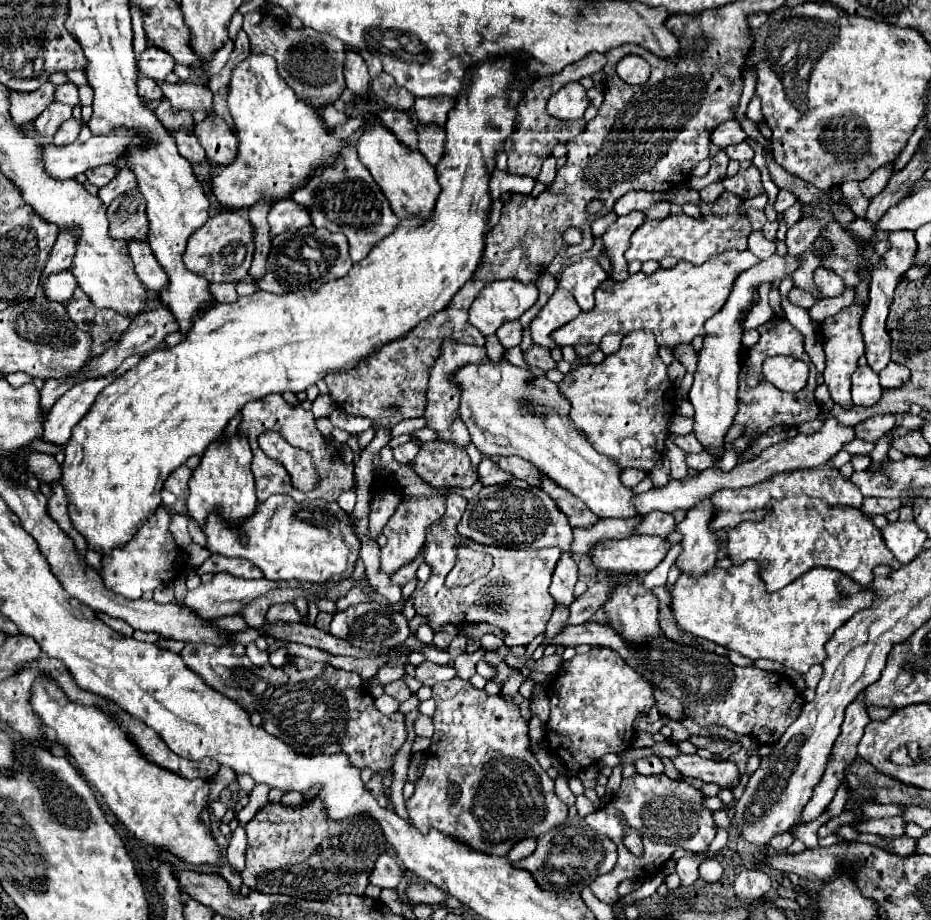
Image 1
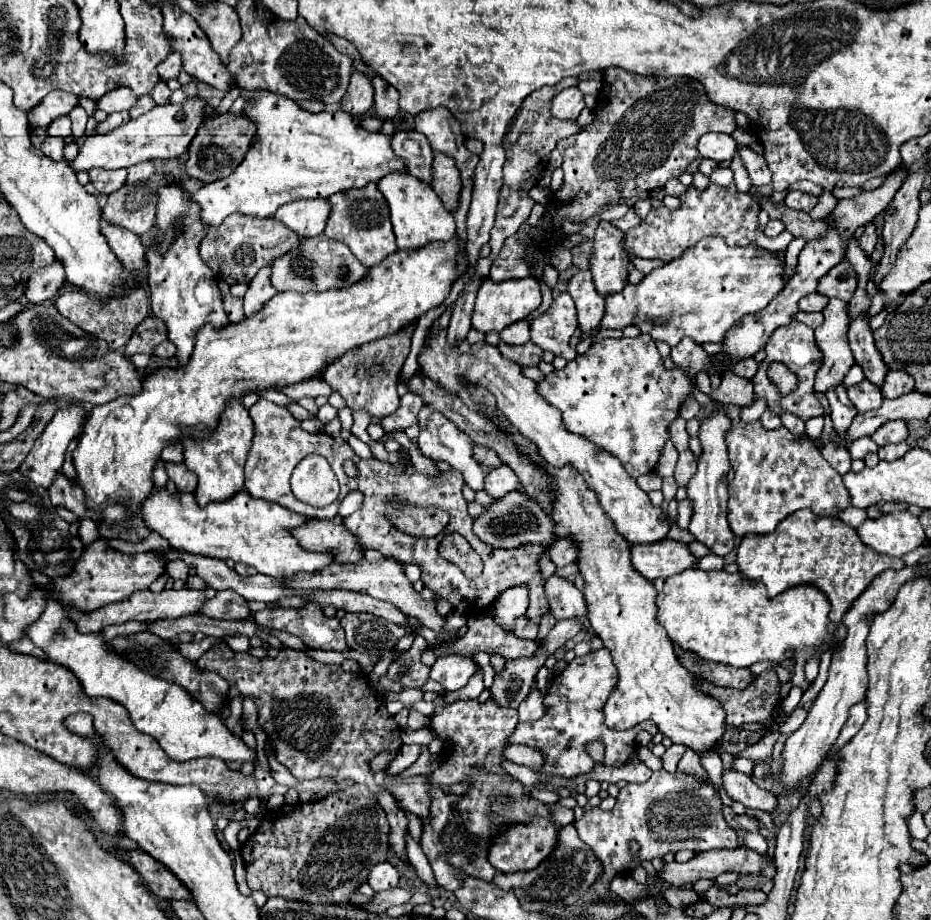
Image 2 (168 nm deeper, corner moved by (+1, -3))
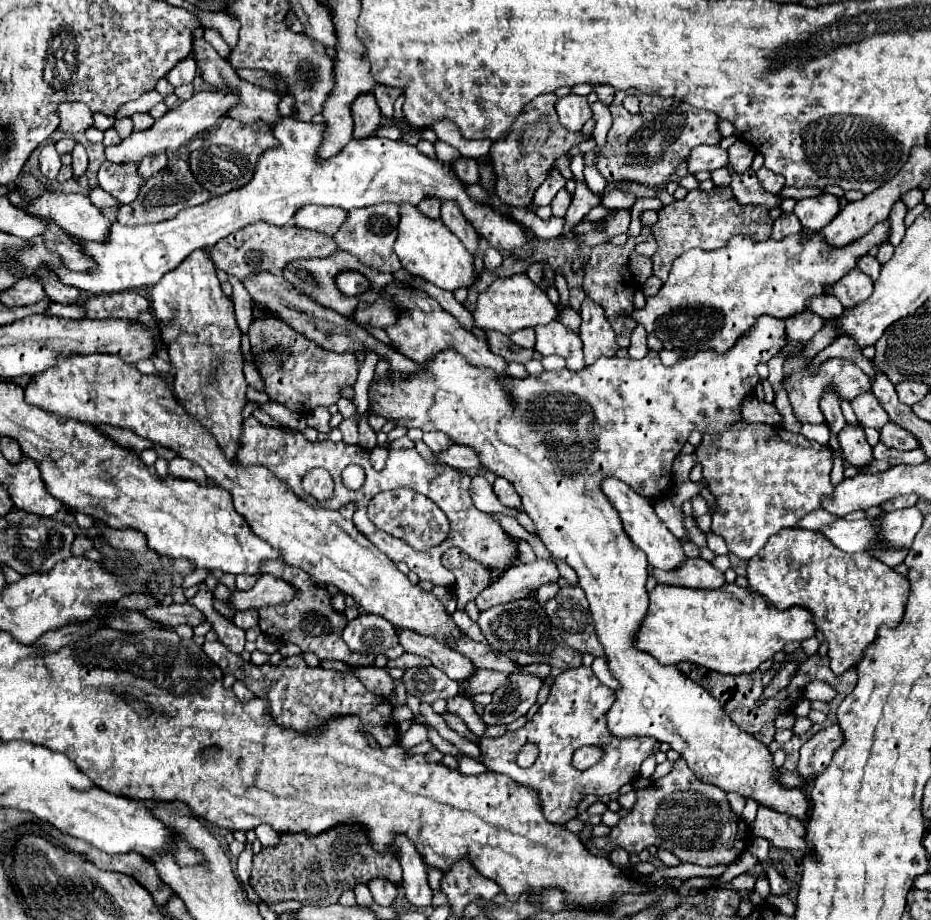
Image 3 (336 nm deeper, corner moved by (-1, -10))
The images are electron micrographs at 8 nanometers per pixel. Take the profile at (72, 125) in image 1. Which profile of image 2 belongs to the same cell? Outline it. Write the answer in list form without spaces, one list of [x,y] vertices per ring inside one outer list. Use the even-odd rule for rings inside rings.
[[[47,137],[43,143],[41,143],[41,151],[53,159],[53,161],[61,161],[63,159],[63,139],[55,139],[55,137]]]

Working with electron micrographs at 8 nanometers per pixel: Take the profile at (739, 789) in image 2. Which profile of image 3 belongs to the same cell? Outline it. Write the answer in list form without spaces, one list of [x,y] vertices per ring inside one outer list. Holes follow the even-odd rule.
[[[759,806],[749,828],[755,836],[767,838],[777,848],[789,848],[793,854],[805,854],[809,850],[809,844],[805,842],[805,826],[797,818],[781,814],[769,806]]]

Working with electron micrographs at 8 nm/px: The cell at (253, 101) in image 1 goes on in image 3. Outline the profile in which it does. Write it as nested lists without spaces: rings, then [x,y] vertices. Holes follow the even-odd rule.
[[[283,116],[277,124],[273,124],[273,136],[279,144],[273,146],[273,150],[265,150],[265,154],[261,154],[261,158],[257,160],[257,170],[245,186],[231,190],[229,194],[211,196],[207,202],[185,208],[175,218],[157,222],[153,226],[145,224],[133,228],[113,222],[107,242],[97,244],[83,240],[83,250],[97,262],[95,270],[83,274],[67,270],[61,258],[55,252],[47,250],[43,240],[37,236],[29,240],[29,250],[19,252],[23,272],[31,274],[41,266],[49,266],[59,274],[63,284],[75,286],[79,290],[91,294],[123,292],[129,288],[157,284],[167,272],[175,270],[193,250],[209,250],[221,238],[247,224],[263,220],[275,226],[289,226],[293,214],[307,204],[337,206],[343,210],[363,208],[381,202],[409,202],[417,206],[425,196],[437,196],[439,200],[457,200],[465,218],[491,246],[499,246],[499,252],[511,252],[523,258],[529,256],[529,240],[525,238],[523,226],[501,218],[501,212],[493,208],[479,208],[477,202],[467,196],[461,180],[453,174],[449,164],[439,164],[405,142],[377,136],[351,138],[343,152],[331,158],[321,158],[319,146],[323,142],[323,134],[325,124],[297,122],[295,116]]]

